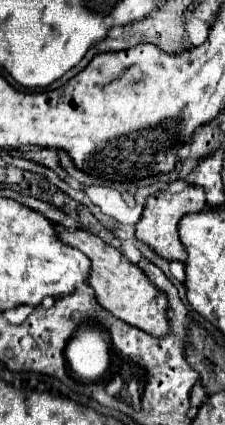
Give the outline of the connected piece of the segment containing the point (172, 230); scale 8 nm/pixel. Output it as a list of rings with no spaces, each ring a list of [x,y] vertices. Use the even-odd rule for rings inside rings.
[[[186,185],[180,193],[170,193],[170,191],[158,191],[156,195],[146,199],[142,219],[136,223],[136,237],[150,245],[158,255],[166,257],[168,261],[186,261],[186,249],[178,237],[178,221],[186,213],[196,213],[202,211],[206,205],[206,197],[198,185]]]

